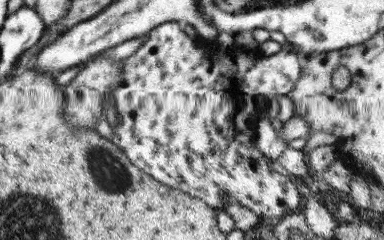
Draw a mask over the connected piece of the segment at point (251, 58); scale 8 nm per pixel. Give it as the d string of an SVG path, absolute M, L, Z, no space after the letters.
M176 21L162 22L162 24L152 27L147 32L147 36L144 36L139 48L129 57L122 60L122 74L118 76L118 84L114 84L114 90L110 90L113 106L118 116L118 123L112 127L113 133L110 137L110 142L114 146L117 146L136 168L148 174L153 180L164 184L170 189L177 189L182 193L188 194L190 197L203 200L206 205L215 210L221 209L221 206L227 202L227 198L231 198L240 202L242 206L246 206L246 208L260 218L268 217L269 219L278 220L291 212L298 212L303 206L303 199L288 176L281 176L278 172L274 171L270 166L270 160L264 157L256 148L253 123L258 113L263 112L264 101L268 99L268 96L285 95L294 86L300 73L299 55L292 51L280 49L275 54L263 56L258 51L240 52L235 44L232 44L227 52L221 54L213 40L210 44L202 39L197 41L188 37L183 30L180 30Z

